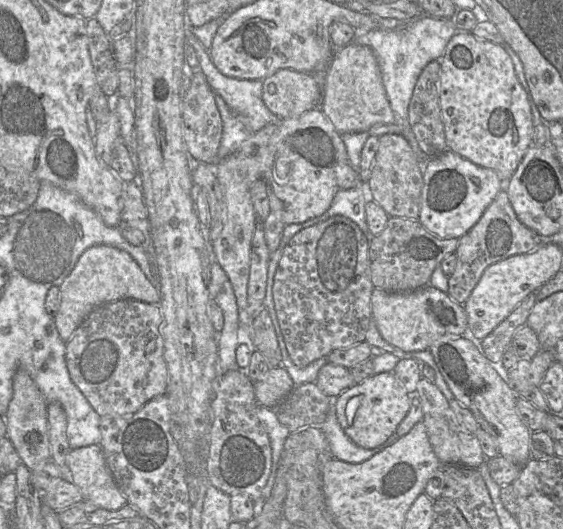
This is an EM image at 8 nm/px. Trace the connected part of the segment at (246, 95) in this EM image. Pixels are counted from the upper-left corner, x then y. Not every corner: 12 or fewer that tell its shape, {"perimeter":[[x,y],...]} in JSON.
{"perimeter":[[226,17],[190,32],[213,93],[221,96],[249,133],[283,118],[262,100],[262,80],[224,76],[209,55]]}

